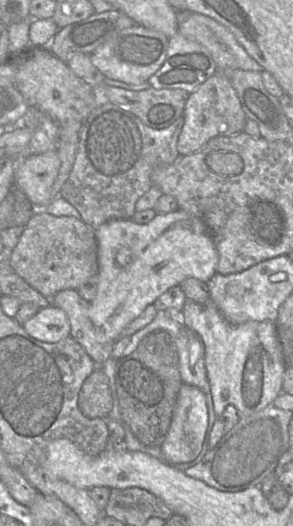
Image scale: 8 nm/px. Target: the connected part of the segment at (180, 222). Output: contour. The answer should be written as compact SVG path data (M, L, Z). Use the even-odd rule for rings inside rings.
M180 209L156 214L146 224L110 220L95 229L95 236L97 294L90 302L89 317L109 342L122 337L127 325L168 289L189 277L207 284L217 270L218 252L204 223Z

